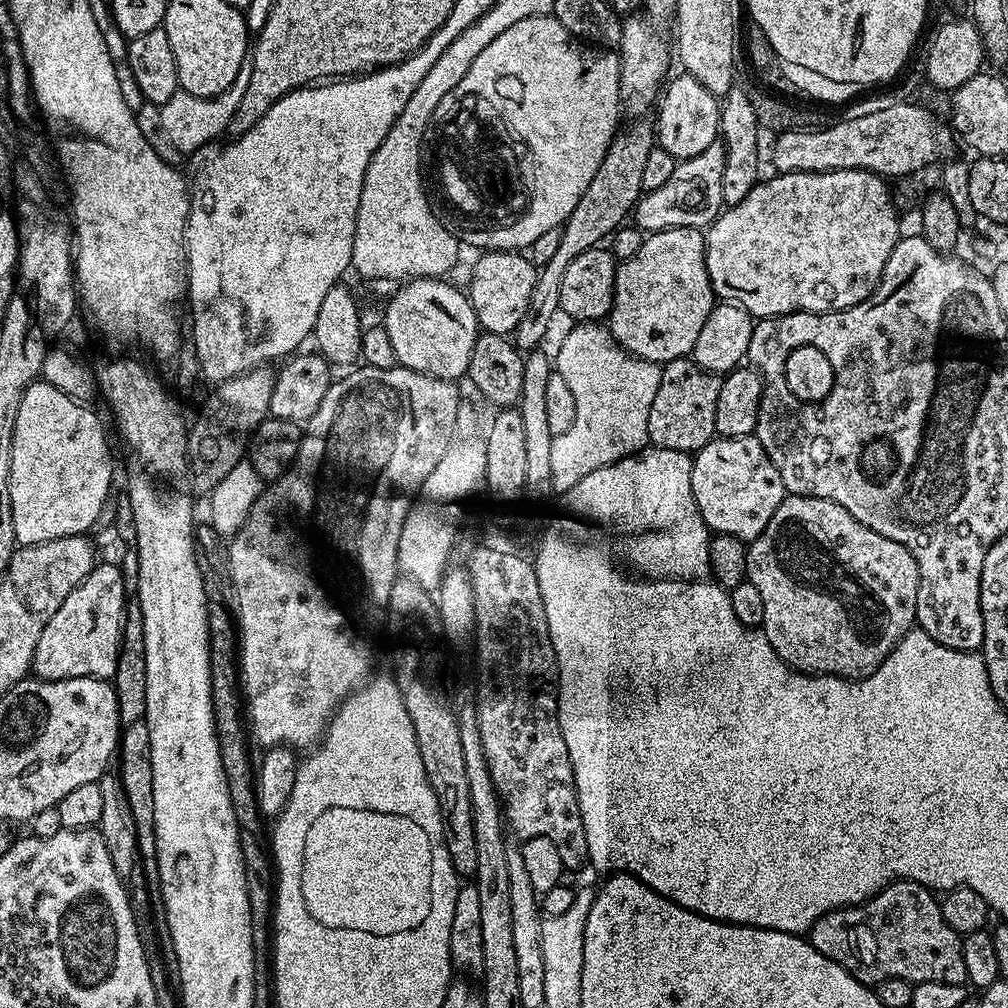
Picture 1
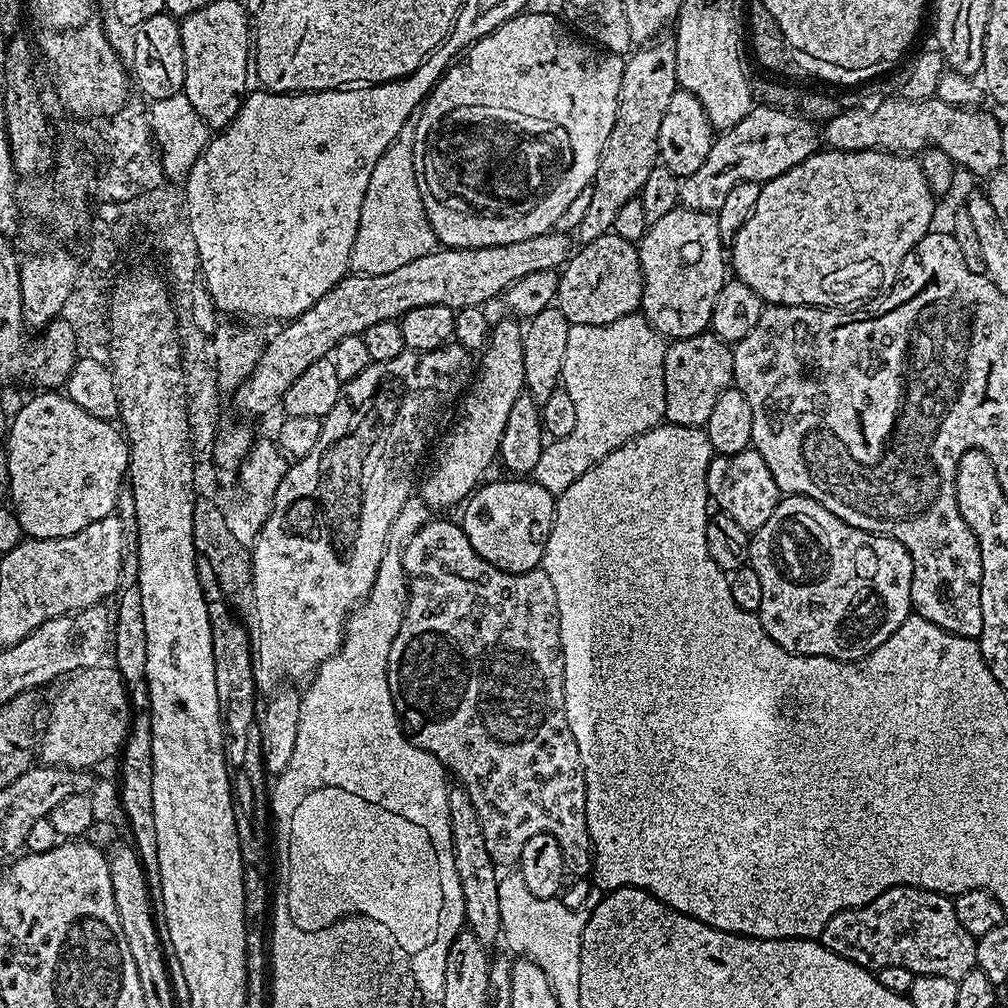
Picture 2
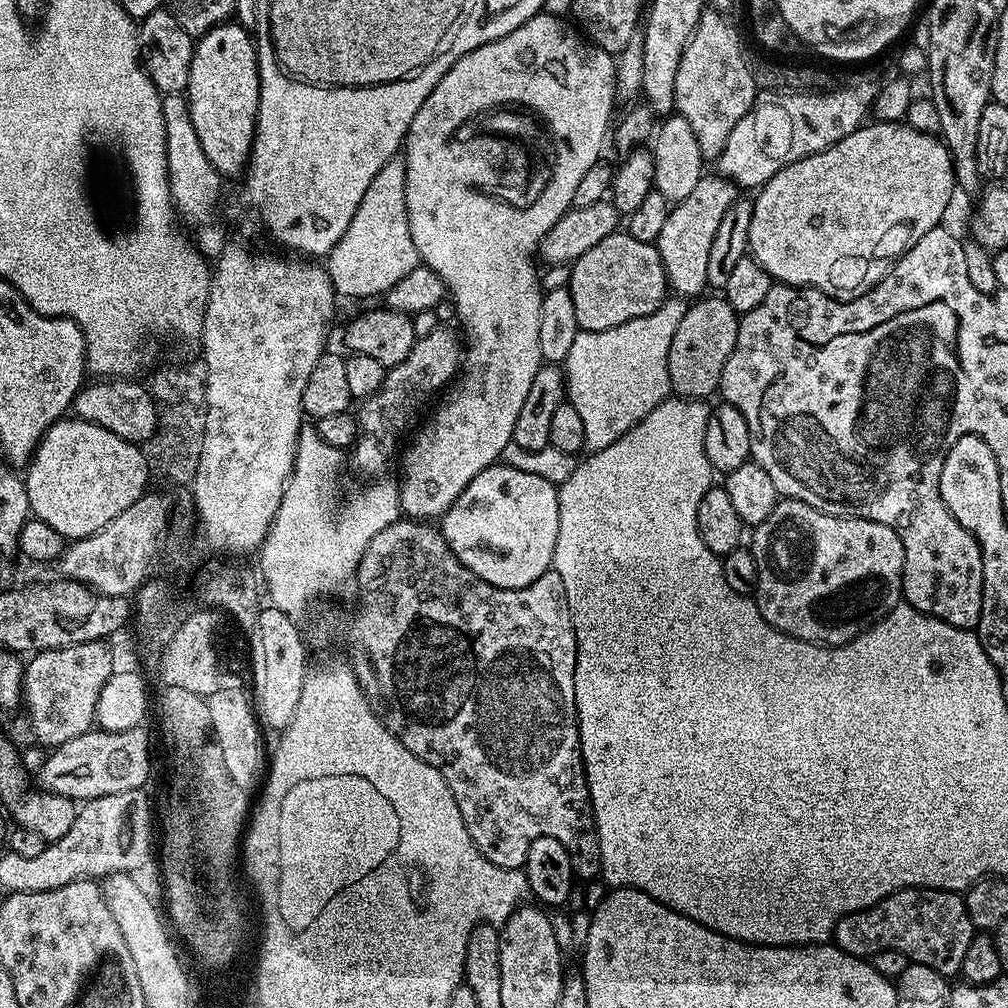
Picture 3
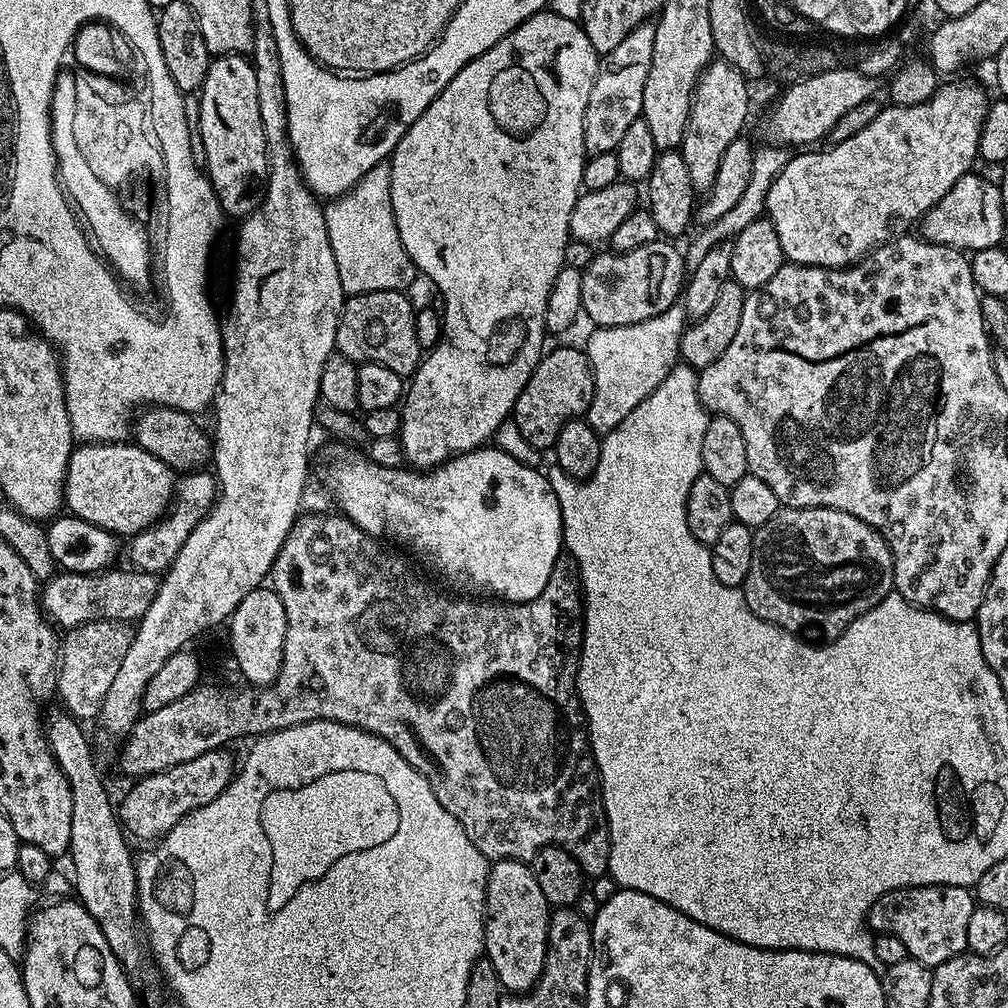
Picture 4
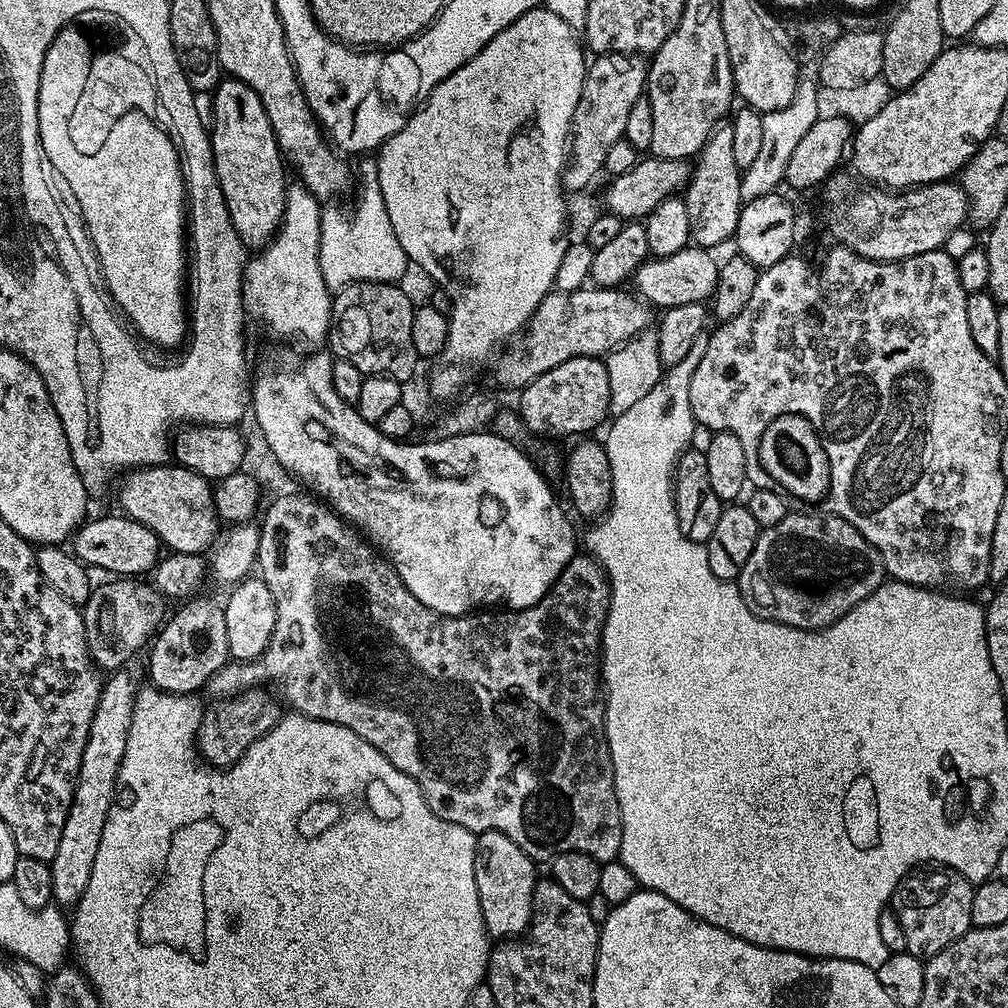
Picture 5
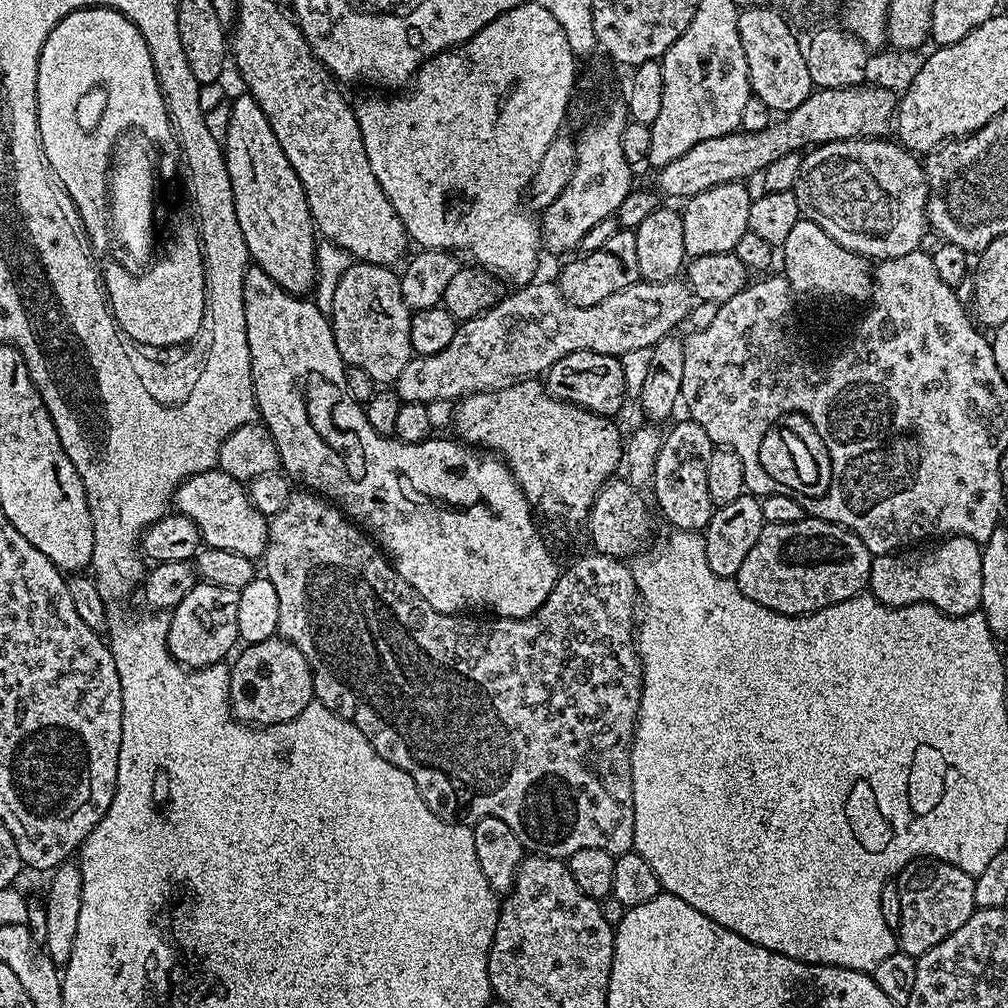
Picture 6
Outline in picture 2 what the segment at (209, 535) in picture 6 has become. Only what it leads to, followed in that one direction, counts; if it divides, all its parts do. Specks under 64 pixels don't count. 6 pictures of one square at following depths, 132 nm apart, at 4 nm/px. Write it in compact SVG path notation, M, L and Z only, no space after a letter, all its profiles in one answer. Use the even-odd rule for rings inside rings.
M44 390L36 395L40 396L26 401L17 412L15 409L6 437L10 507L16 513L25 537L34 540L66 538L70 534L78 534L78 530L86 530L90 522L117 511L120 487L125 487L128 474L128 441L115 423L86 414L86 410L66 394Z

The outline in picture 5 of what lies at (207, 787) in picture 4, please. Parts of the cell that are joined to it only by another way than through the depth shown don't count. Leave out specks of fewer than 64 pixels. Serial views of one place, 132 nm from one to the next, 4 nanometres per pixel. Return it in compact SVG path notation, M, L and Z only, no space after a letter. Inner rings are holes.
M253 686L239 696L229 696L221 699L216 708L216 720L211 715L200 719L200 728L196 731L196 746L203 763L221 770L231 768L246 754L248 747L258 738L262 738L280 721L281 701L270 696L263 687Z

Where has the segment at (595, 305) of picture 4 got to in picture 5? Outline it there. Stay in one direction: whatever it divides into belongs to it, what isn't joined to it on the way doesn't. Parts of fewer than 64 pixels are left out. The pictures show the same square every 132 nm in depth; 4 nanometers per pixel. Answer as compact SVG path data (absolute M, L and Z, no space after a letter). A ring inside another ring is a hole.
M689 246L678 250L678 254L658 256L644 261L634 277L634 292L645 304L656 310L686 306L686 302L704 302L716 288L720 264L709 249Z

